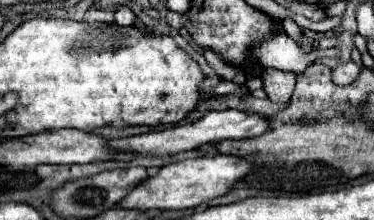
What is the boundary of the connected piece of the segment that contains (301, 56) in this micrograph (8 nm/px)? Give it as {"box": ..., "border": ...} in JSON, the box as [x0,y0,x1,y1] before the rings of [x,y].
{"box":[254,33,336,73],"border":[[[278,33],[262,43],[258,43],[254,49],[254,57],[262,67],[272,67],[280,71],[294,71],[300,73],[320,57],[336,57],[336,51],[329,48],[326,50],[314,50],[311,53],[302,53],[302,49],[296,45],[294,39],[290,39],[286,33]]]}

